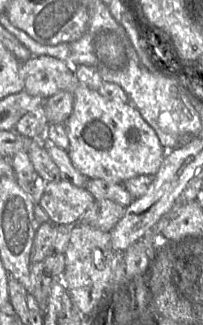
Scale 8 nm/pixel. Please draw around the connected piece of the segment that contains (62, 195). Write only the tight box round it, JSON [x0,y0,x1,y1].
[38,180,95,227]

